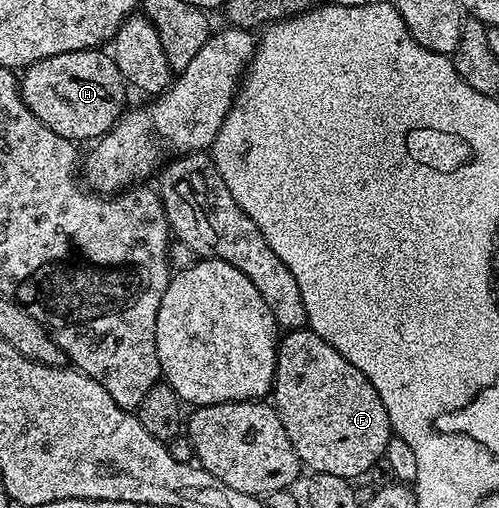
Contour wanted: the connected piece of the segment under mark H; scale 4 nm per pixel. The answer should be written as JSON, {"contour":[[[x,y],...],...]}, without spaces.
{"contour":[[[99,48],[73,50],[65,54],[53,54],[49,58],[41,58],[22,69],[19,76],[19,92],[23,96],[25,106],[33,110],[35,117],[49,130],[53,130],[53,134],[76,142],[98,141],[99,137],[114,128],[115,123],[125,111],[123,103],[127,100],[126,91],[128,92],[128,89],[125,87],[121,70],[117,70],[117,66],[108,53],[106,56]]]}

